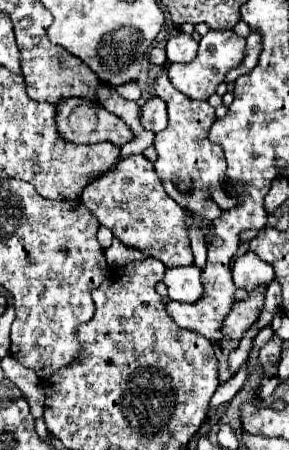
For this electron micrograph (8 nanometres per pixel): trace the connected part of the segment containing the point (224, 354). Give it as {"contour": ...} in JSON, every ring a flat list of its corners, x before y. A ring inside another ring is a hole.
{"contour":[[256,287,244,301,236,301,228,313,228,317,222,323,222,339,214,341,214,353,218,359,218,379,220,383,226,383,234,373,228,367,228,355,238,349,246,329,254,325,258,319,262,307,264,307,264,297,266,297,266,287]]}

